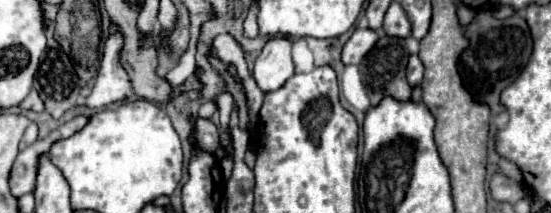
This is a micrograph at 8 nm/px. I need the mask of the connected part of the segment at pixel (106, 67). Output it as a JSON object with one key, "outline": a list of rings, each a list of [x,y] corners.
{"outline":[[[110,26],[110,38],[104,46],[100,70],[96,74],[96,82],[90,96],[84,100],[84,106],[106,108],[134,94],[130,78],[126,70],[120,66],[120,50],[122,50],[122,36],[116,26]]]}

